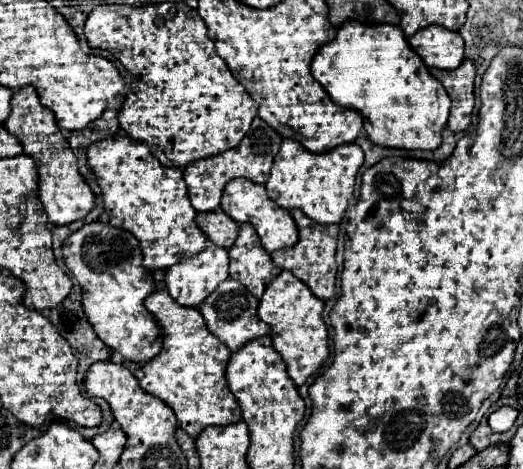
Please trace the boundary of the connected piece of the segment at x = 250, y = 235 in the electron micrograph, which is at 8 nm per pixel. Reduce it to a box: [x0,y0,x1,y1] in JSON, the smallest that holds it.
[228,226,280,298]

